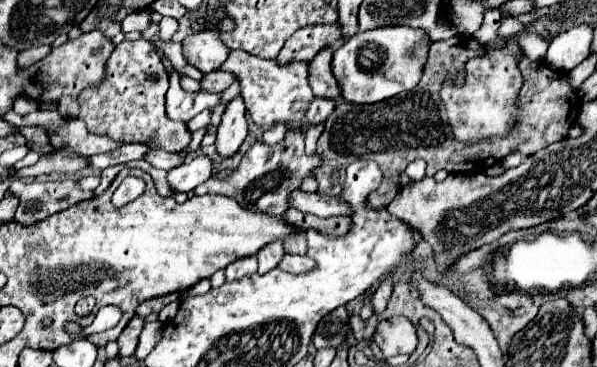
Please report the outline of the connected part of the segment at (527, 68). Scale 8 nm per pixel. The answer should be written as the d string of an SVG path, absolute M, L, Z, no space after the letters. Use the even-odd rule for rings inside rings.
M526 56L518 60L518 68L524 76L524 84L522 84L520 96L518 96L520 114L518 114L516 124L512 126L508 138L492 138L492 164L500 162L502 158L506 158L512 152L534 154L542 146L562 140L564 136L568 136L570 126L576 122L576 118L580 114L580 100L576 96L576 90L568 84L568 78L564 72L552 70L544 62L532 62ZM570 100L572 100L572 120L570 120ZM548 122L550 122L550 126L548 126ZM538 134L540 136L544 134L544 144L542 144L542 138L540 140L536 138Z

